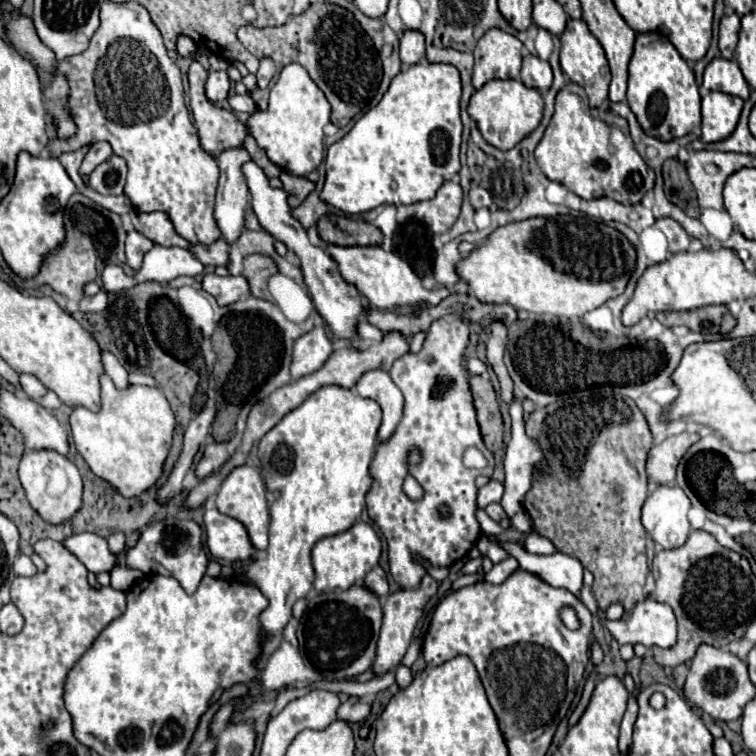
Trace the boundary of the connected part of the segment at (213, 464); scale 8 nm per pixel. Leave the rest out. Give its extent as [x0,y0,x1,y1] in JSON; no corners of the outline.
[196,443,230,479]

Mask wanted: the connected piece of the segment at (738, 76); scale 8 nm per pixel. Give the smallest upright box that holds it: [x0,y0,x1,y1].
[704,57,750,99]

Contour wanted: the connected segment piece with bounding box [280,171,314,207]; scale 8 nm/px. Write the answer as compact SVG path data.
M286 171L280 173L280 181L282 181L284 189L290 193L290 199L288 199L290 207L298 207L308 197L308 193L314 191L312 181L308 181L306 177L294 177L294 175L286 173Z

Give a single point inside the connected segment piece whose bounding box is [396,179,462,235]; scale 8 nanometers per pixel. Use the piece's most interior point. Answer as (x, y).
(438, 214)

